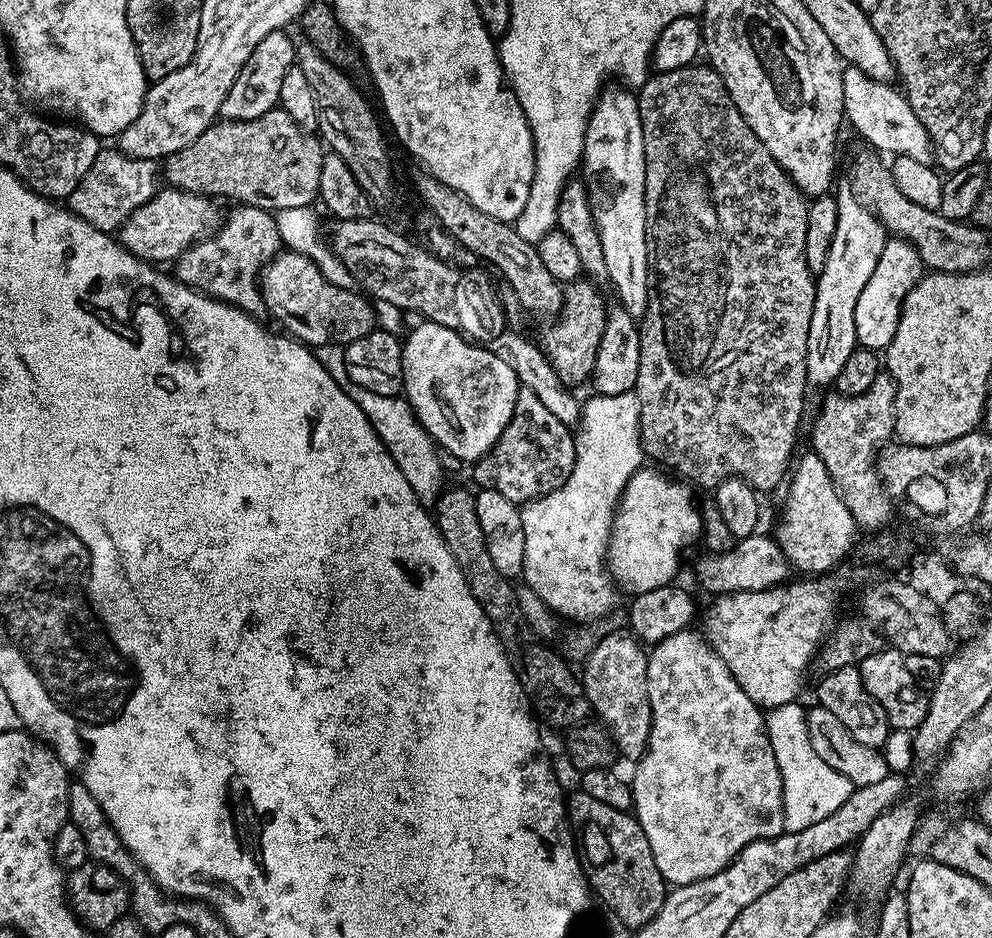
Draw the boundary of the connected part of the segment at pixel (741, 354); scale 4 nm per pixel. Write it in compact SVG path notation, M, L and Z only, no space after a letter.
M707 63L687 64L685 68L649 75L648 81L638 88L638 110L646 158L644 209L648 243L648 305L638 324L640 365L634 389L640 403L640 445L644 447L645 457L649 461L665 469L673 468L668 470L681 472L676 474L685 481L693 485L701 484L708 490L714 490L731 476L745 480L751 488L757 490L772 488L780 479L785 479L793 463L796 431L800 428L800 414L804 410L808 335L816 301L814 272L804 253L809 201L789 178L788 172L778 166L770 150L762 146L754 130L750 130L746 118L742 118L738 106L734 106L722 78Z

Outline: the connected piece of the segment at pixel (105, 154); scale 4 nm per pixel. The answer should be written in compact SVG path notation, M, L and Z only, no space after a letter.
M101 150L94 166L86 170L78 186L66 197L66 207L78 218L90 222L90 226L112 234L124 225L134 210L138 210L138 206L146 206L157 191L157 161L139 160L119 150Z

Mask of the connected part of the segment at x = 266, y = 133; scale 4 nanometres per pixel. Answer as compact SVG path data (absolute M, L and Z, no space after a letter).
M278 106L271 108L262 118L253 120L217 119L190 146L165 156L162 161L162 180L167 187L177 188L183 192L193 192L199 196L221 198L229 196L241 205L260 208L263 212L277 213L287 208L309 207L319 197L319 175L325 149L321 141L311 132L300 129L290 114L286 114Z

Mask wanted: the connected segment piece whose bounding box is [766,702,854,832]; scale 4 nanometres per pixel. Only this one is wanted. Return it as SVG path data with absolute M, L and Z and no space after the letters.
M800 702L783 704L767 713L768 737L782 774L782 790L784 791L784 830L797 832L806 830L806 826L814 826L814 822L822 822L822 818L830 818L834 810L838 810L850 798L854 785L834 766L826 766L822 758L814 750L808 733L808 712Z

